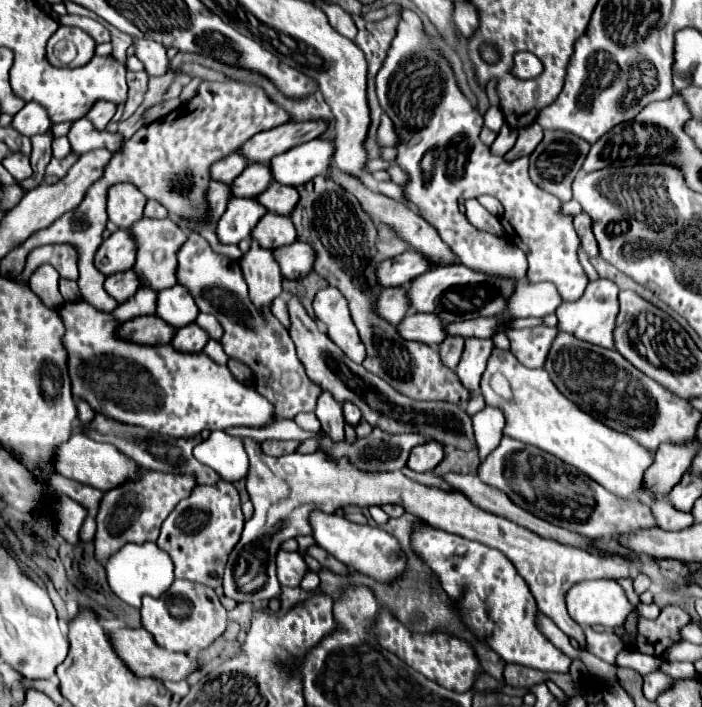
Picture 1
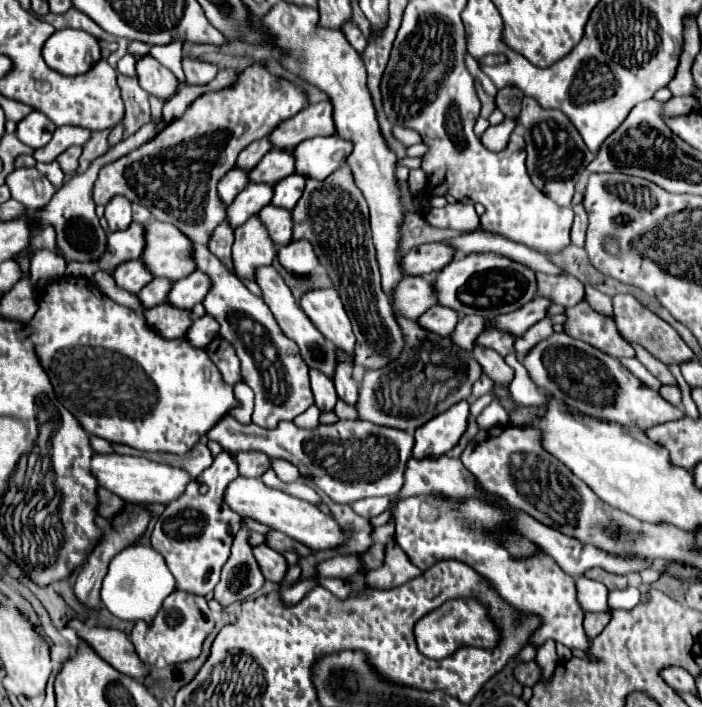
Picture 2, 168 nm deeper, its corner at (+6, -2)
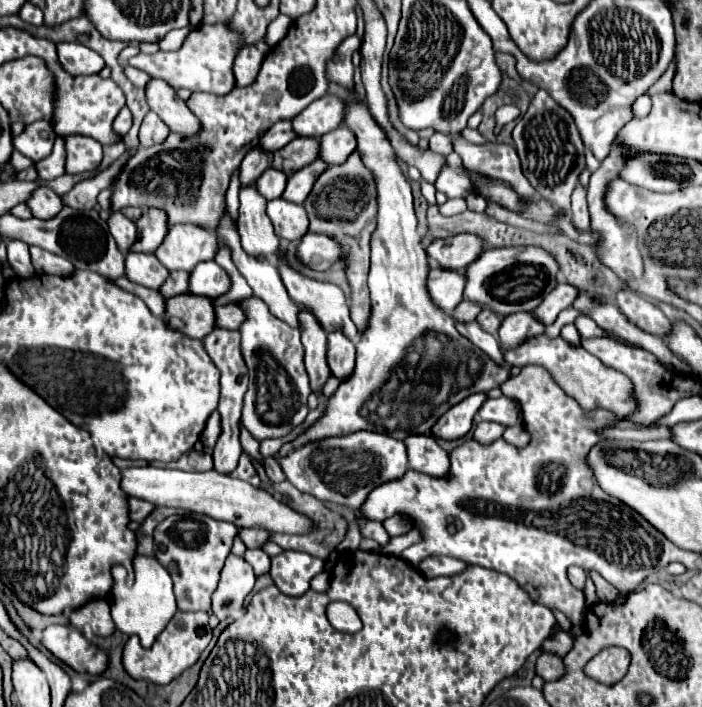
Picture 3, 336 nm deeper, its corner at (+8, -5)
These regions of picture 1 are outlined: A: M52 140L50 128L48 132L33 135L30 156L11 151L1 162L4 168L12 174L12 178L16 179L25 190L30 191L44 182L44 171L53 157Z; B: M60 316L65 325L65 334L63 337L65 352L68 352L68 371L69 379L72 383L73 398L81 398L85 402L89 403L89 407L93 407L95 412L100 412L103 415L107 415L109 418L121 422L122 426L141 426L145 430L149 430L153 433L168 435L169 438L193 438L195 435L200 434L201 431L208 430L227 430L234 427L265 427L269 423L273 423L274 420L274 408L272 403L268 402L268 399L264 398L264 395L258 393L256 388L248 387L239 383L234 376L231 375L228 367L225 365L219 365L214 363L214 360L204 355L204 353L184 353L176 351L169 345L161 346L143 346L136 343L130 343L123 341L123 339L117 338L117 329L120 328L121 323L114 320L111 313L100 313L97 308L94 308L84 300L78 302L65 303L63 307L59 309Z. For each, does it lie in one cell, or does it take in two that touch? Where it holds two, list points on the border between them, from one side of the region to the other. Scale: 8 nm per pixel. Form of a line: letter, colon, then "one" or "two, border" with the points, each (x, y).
A: two, border (29, 156), (28, 160), (32, 172), (29, 177), (19, 182)
B: one

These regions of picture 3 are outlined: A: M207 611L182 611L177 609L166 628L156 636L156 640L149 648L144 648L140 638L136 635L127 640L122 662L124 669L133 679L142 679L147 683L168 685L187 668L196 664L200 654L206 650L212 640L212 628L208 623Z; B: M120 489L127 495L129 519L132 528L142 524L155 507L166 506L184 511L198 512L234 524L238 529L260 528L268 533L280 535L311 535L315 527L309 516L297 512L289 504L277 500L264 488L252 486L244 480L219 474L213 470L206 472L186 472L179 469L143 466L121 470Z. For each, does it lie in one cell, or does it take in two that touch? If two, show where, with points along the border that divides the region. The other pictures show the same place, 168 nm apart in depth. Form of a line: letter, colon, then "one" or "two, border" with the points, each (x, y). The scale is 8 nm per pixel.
A: one
B: two, border (128, 498), (132, 496), (143, 499), (154, 507)

